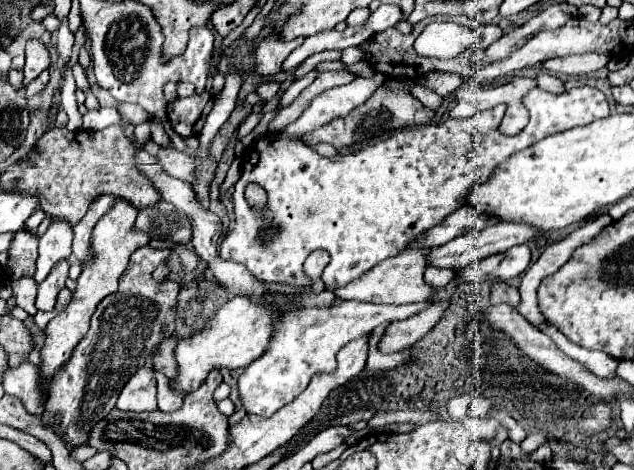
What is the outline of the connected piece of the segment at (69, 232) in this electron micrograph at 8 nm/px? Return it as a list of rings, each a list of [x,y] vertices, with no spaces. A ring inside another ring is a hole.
[[[53,221],[47,229],[47,233],[39,241],[39,259],[37,259],[37,273],[35,281],[43,281],[51,267],[67,259],[71,255],[71,241],[73,241],[73,227],[67,225],[67,221]]]

